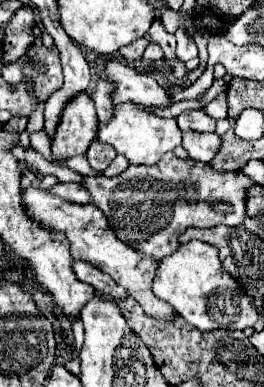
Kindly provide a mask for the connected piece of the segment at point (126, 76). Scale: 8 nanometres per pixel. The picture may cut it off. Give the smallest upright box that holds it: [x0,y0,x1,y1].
[106,59,170,107]

